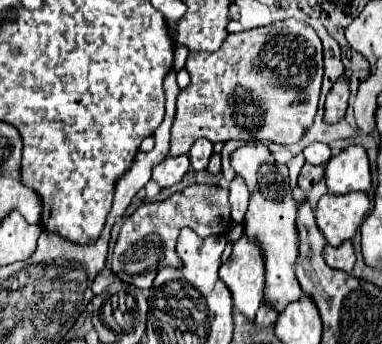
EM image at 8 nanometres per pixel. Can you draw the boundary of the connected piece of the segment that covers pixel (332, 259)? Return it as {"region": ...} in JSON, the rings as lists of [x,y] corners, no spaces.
{"region":[[[346,240],[344,244],[340,244],[338,248],[332,248],[330,244],[326,244],[324,248],[324,260],[328,266],[336,268],[336,270],[344,270],[344,272],[350,272],[352,266],[354,266],[354,248],[352,248],[352,242]]]}

